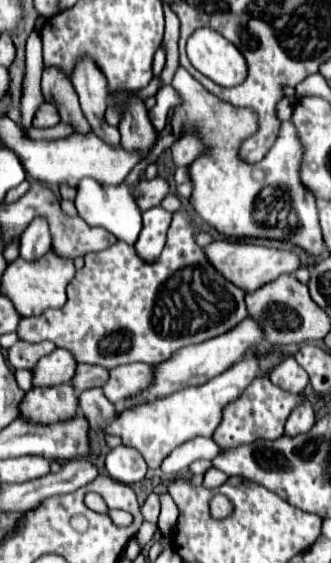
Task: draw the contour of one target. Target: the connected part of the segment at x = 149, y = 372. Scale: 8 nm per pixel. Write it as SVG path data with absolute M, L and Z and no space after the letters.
M130 363L114 367L102 391L120 409L128 399L134 399L146 389L150 389L152 383L154 383L154 365Z

